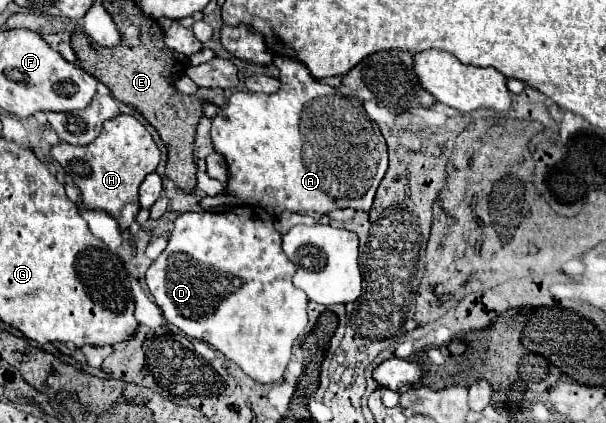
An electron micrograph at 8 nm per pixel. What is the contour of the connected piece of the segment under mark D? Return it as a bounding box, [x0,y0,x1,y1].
[146,206,308,382]

